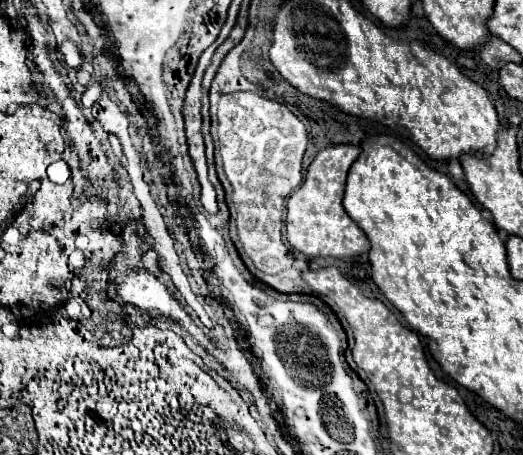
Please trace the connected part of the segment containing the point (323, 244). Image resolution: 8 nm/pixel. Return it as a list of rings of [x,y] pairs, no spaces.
[[[328,146],[316,154],[308,166],[302,186],[288,198],[286,204],[286,238],[288,242],[306,254],[308,258],[344,258],[358,256],[370,250],[366,234],[352,224],[352,218],[342,206],[342,196],[346,188],[346,176],[350,166],[360,156],[360,146]]]

